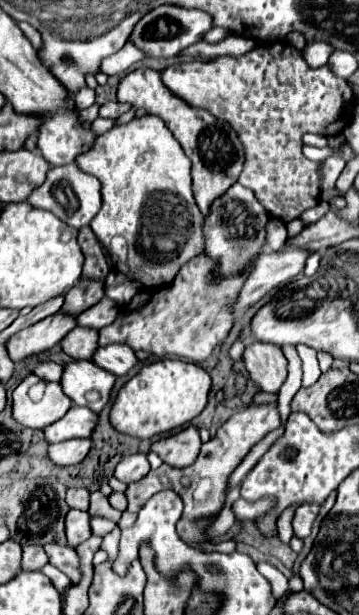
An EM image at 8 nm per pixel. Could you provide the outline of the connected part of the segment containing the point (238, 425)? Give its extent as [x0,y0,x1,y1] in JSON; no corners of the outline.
[125,402,281,544]

